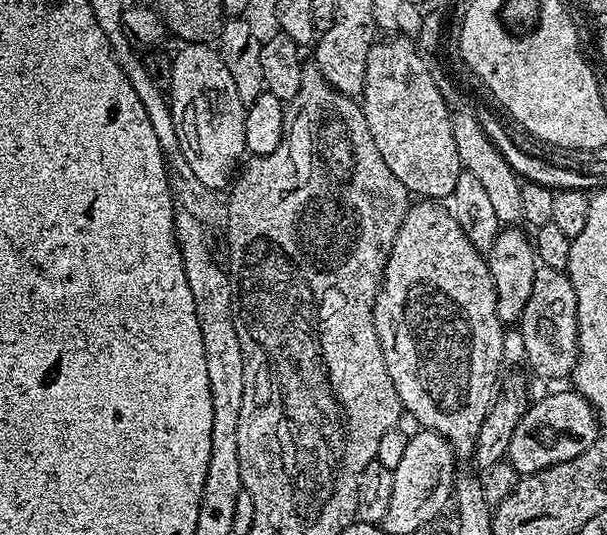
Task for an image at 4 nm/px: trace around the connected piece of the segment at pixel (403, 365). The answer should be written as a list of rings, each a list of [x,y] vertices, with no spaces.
[[[418,199],[406,210],[400,223],[400,231],[392,243],[392,251],[388,255],[386,270],[382,276],[382,287],[376,295],[374,304],[374,322],[376,335],[380,339],[380,347],[384,351],[384,363],[388,367],[388,375],[392,375],[392,383],[396,383],[396,395],[400,395],[403,410],[410,413],[419,422],[421,428],[436,431],[452,447],[455,458],[459,462],[469,462],[474,455],[476,439],[486,416],[490,414],[490,406],[496,400],[496,386],[499,384],[498,372],[502,369],[502,356],[506,353],[506,337],[500,315],[496,315],[496,287],[492,283],[490,268],[486,265],[486,257],[460,231],[460,223],[450,213],[445,204],[434,199]]]

